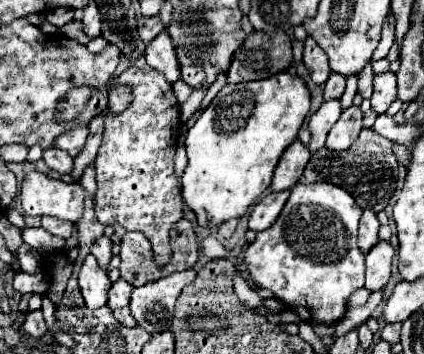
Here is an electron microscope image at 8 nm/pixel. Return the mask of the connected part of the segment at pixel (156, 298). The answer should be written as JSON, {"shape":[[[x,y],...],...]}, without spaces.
{"shape":[[[185,269],[159,281],[137,287],[131,295],[129,305],[137,323],[151,335],[167,331],[171,327],[175,299],[179,297],[181,289],[195,279],[195,275],[197,273],[193,269]]]}

